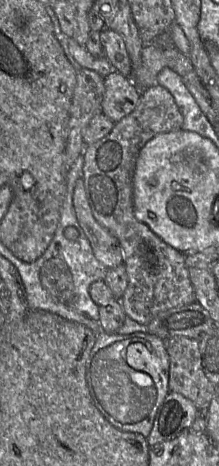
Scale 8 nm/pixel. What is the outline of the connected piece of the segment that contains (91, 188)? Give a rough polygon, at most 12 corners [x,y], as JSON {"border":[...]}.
{"border":[[162,86],[85,146],[92,214],[120,242],[126,315],[196,302],[184,253],[134,214],[153,137],[182,129]]}

